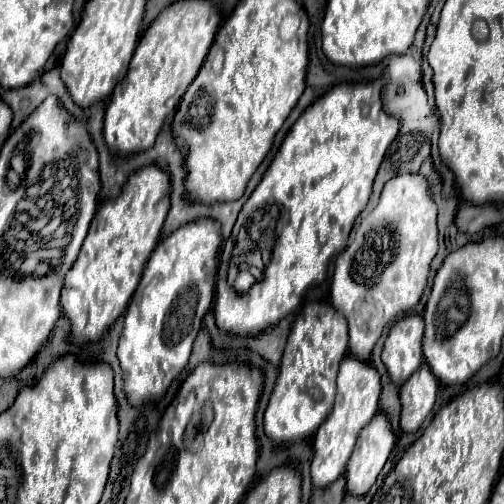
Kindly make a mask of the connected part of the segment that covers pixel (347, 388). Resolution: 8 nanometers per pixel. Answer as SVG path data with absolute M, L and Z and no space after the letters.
M353 355L343 357L339 365L337 377L337 391L335 391L335 405L331 415L323 421L317 429L315 443L313 443L313 461L311 461L311 481L313 487L325 489L331 485L343 471L359 437L359 431L373 419L379 411L379 393L381 393L381 379L377 369L371 363L363 363Z

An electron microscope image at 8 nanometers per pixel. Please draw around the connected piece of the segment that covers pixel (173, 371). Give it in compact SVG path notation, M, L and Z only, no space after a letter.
M197 219L193 223L179 227L169 237L165 237L149 257L141 283L127 307L125 329L121 333L119 349L117 349L117 357L121 361L123 381L125 381L123 391L133 407L145 401L161 399L167 393L171 381L185 369L187 359L191 355L191 345L203 323L203 315L207 313L213 301L219 245L221 245L219 223L215 219Z

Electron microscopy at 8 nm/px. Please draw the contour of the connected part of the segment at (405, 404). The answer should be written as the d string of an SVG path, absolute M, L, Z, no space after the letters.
M427 363L419 367L401 387L401 417L399 417L399 429L405 433L415 433L429 411L433 409L435 397L437 397L437 379L433 377Z

